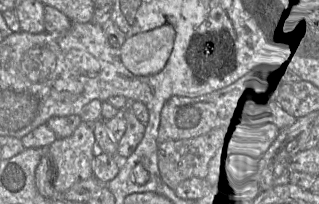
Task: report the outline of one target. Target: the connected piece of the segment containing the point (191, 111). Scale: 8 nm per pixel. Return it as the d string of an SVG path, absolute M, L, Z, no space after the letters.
M254 64L231 84L211 93L197 97L172 96L161 112L158 145L168 140L195 138L223 127L226 122L240 119L245 113L271 103L275 90L273 69L265 64Z

